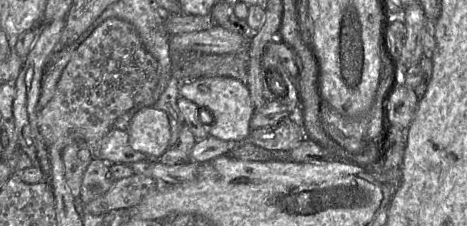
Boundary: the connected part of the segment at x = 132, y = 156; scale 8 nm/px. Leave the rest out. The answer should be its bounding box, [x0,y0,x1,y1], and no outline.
[99,128,147,165]

